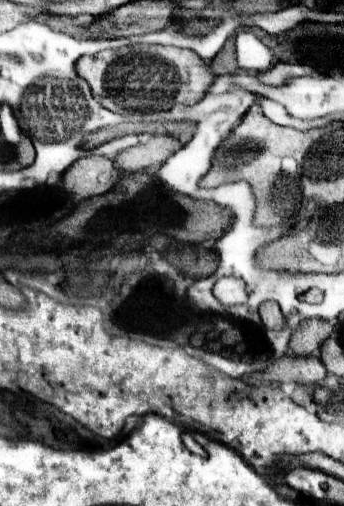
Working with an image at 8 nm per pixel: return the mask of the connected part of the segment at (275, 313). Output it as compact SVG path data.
M264 302L260 306L260 316L262 316L264 326L270 328L270 330L282 330L286 326L286 320L282 316L282 310L274 302Z

